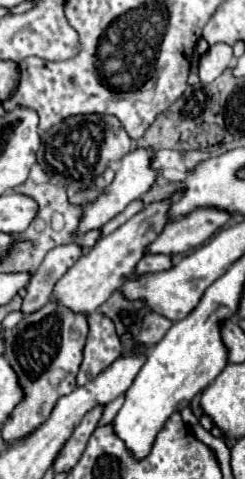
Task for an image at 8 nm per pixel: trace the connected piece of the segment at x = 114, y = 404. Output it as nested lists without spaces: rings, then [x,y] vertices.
[[[119,395],[115,401],[111,401],[107,407],[105,407],[105,411],[103,411],[103,417],[101,417],[101,425],[107,425],[115,415],[117,415],[117,411],[123,407],[123,395]]]

